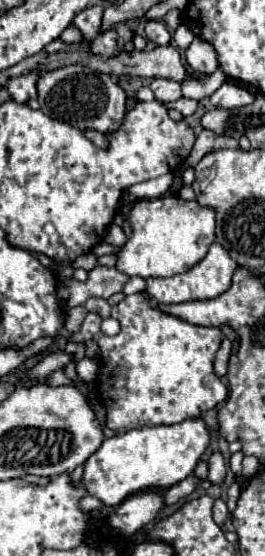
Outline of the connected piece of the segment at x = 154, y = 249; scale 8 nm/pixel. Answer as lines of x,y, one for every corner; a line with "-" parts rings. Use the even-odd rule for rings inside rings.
162,196
156,200
140,200
128,214
132,234
118,254
116,268
126,276
170,276
190,270
194,262
206,256
214,238
214,212
198,206
196,200
182,200
180,196

